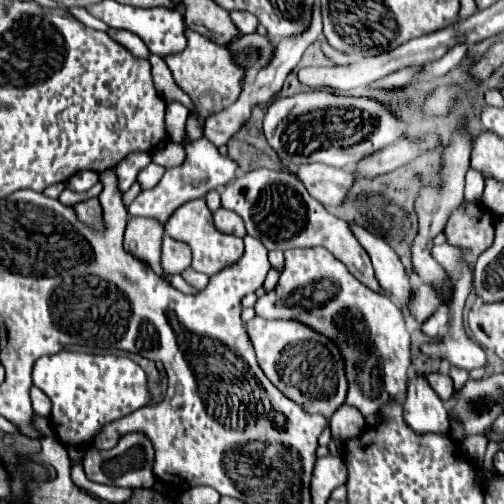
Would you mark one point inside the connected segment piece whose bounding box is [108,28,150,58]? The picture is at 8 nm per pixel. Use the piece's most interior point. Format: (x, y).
(133, 43)

